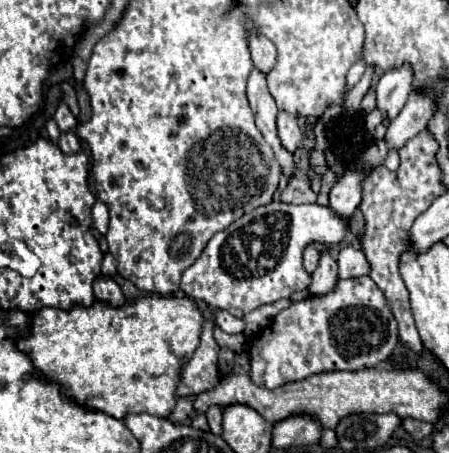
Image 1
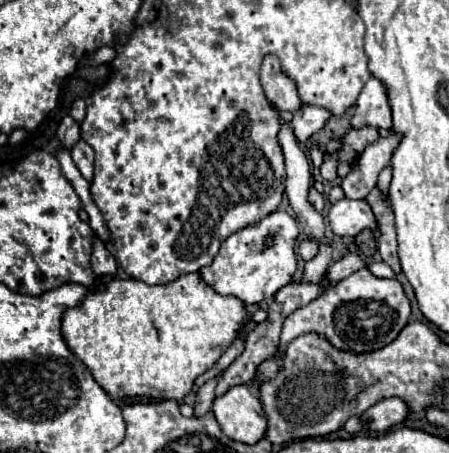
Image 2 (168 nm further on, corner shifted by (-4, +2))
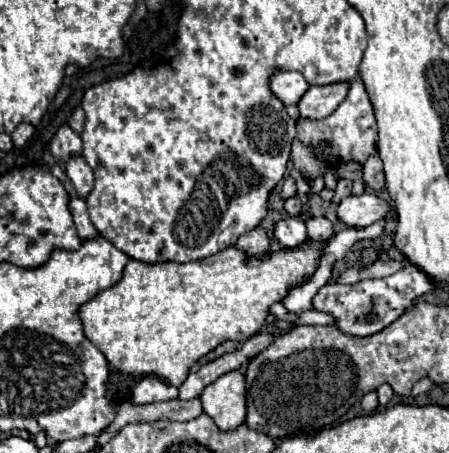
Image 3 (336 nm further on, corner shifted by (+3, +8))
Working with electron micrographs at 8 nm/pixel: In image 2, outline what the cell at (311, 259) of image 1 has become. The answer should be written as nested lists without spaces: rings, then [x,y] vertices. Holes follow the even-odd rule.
[[[303,238],[303,240],[299,240],[299,248],[297,248],[297,252],[299,252],[299,256],[307,262],[307,260],[311,260],[315,254],[317,254],[317,242],[315,240],[311,240],[311,238]]]

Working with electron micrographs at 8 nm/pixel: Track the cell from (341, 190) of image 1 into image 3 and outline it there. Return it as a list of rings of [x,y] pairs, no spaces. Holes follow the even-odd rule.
[[[338,180],[338,186],[336,186],[336,194],[332,198],[334,204],[338,204],[342,198],[350,196],[352,194],[352,182],[350,180]]]

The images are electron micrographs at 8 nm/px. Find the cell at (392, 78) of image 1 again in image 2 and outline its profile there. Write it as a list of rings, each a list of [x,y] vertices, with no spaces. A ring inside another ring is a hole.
[[[369,78],[365,88],[361,90],[353,106],[351,124],[353,128],[373,126],[375,130],[391,126],[391,108],[387,102],[387,92],[377,78]]]

